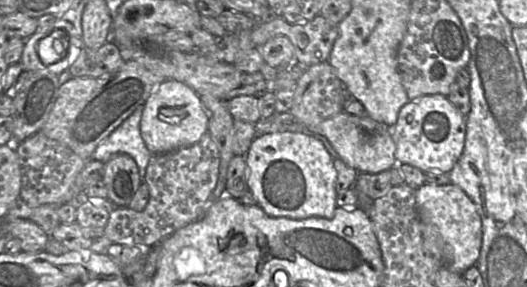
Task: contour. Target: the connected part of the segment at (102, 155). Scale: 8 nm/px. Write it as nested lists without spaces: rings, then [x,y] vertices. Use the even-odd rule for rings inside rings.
[[[144,105],[139,106],[119,127],[99,143],[92,155],[92,159],[103,163],[118,153],[131,156],[137,164],[142,183],[152,156],[140,132],[143,109]]]

